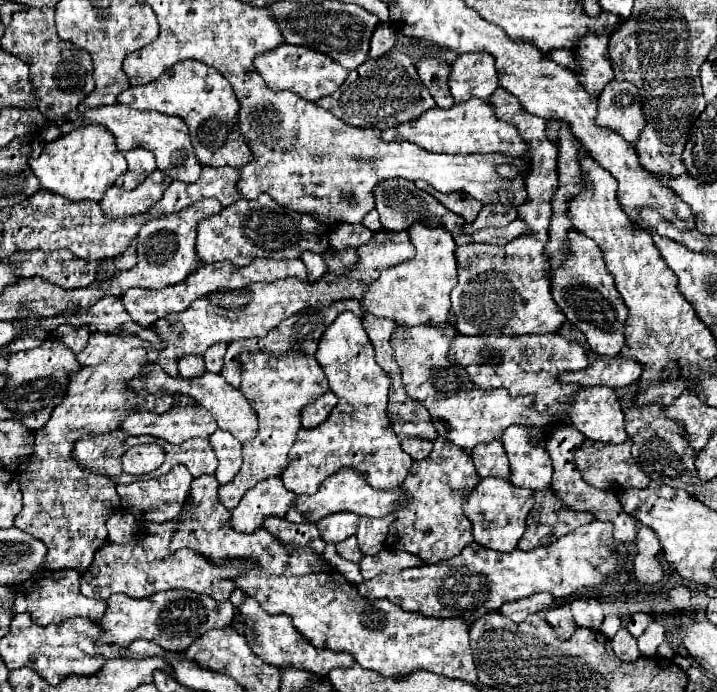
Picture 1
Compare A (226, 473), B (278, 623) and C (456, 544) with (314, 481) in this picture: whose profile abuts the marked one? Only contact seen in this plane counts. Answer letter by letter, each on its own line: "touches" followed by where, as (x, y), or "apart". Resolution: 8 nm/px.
A: apart
B: apart
C: touches (407, 474)

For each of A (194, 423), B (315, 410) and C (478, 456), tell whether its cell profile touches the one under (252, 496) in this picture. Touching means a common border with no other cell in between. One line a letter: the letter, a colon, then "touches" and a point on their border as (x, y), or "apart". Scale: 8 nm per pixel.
A: apart
B: apart
C: apart

